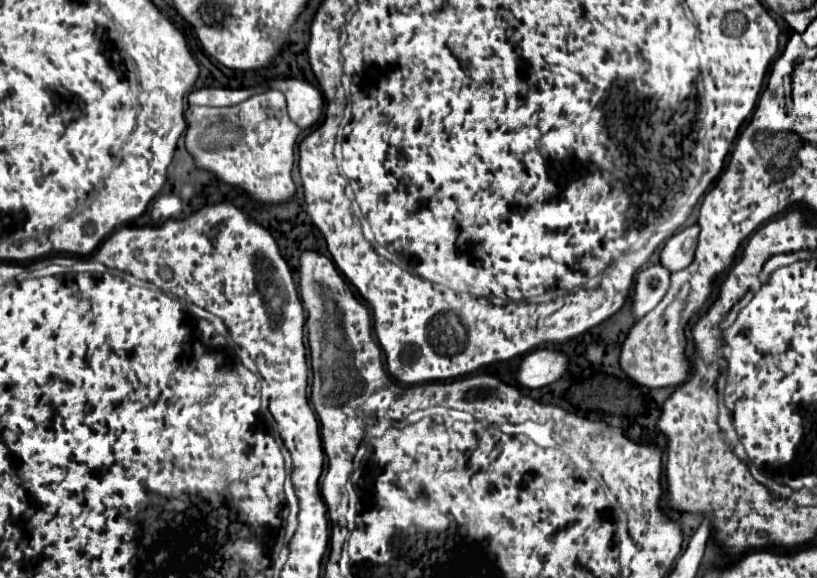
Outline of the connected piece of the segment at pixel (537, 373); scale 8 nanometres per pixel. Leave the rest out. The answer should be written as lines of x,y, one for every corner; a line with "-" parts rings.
540,348
532,354
526,354
516,372
516,386
518,388
542,388
556,380
560,380
568,370
568,356
558,350

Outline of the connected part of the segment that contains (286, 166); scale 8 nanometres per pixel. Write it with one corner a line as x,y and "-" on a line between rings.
266,90
228,108
188,106
184,116
188,124
186,148
200,168
210,170
226,184
240,186
262,204
286,202
294,196
296,186
290,172
300,128
288,118
282,92

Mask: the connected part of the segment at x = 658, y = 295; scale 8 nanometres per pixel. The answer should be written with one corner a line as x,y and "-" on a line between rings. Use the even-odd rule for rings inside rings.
660,264
644,268
636,278
636,286
632,294
634,320
646,316
664,298
668,286
670,286
670,272
666,268
662,268

